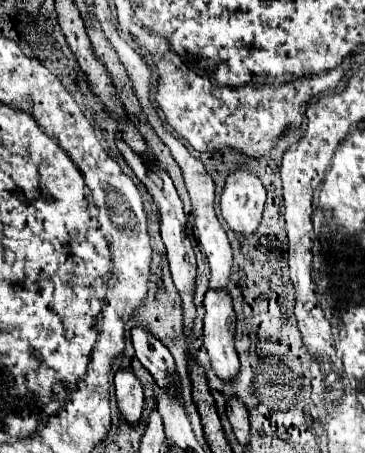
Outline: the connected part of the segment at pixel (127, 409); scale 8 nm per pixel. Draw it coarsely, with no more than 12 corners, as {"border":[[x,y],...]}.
{"border":[[122,368],[114,376],[122,418],[138,424],[144,394],[138,376]]}

